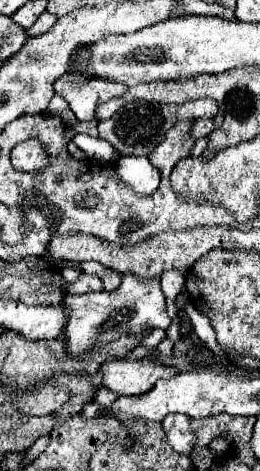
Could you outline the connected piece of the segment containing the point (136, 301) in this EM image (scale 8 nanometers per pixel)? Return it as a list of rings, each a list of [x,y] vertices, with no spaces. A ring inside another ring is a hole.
[[[123,275],[123,283],[117,291],[101,291],[101,293],[85,293],[85,295],[67,295],[63,299],[71,317],[69,325],[63,333],[69,353],[73,357],[83,355],[85,351],[93,349],[99,343],[109,343],[119,339],[121,335],[139,333],[145,327],[159,327],[167,329],[171,325],[171,317],[165,309],[165,295],[161,291],[161,283],[157,277],[141,279],[135,275]]]

